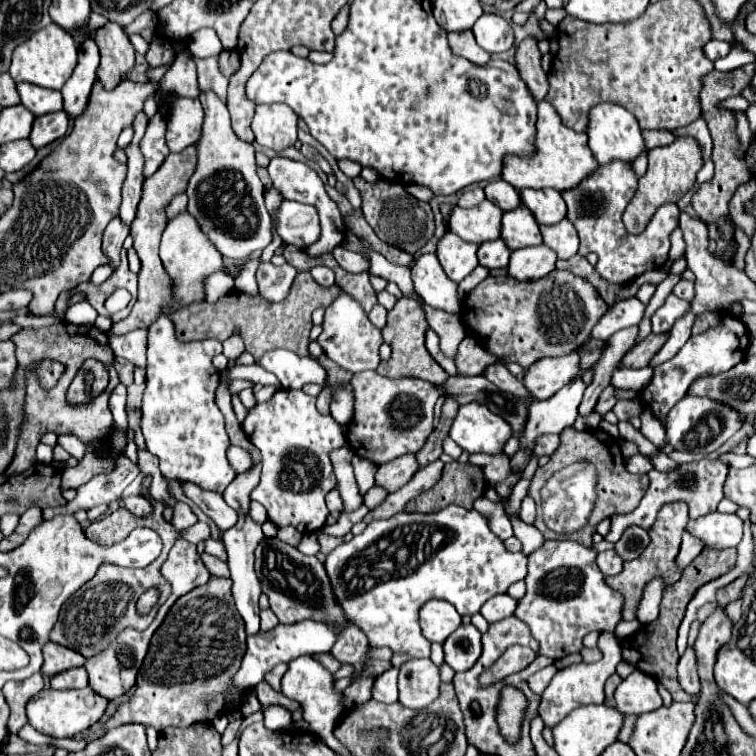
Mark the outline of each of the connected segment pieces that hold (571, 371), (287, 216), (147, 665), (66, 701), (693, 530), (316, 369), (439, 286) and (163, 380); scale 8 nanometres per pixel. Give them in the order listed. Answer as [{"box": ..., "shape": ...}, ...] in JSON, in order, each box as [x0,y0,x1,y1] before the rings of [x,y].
[{"box":[524,353,582,399],"shape":[[[570,353],[564,357],[548,357],[536,361],[524,375],[524,385],[536,399],[548,399],[564,385],[572,383],[582,373],[580,355]]]},{"box":[276,199,320,249],"shape":[[[284,199],[276,209],[276,231],[284,243],[304,249],[320,237],[320,215],[312,205]]]},{"box":[86,575,246,741],"shape":[[[212,575],[206,585],[188,591],[188,595],[182,595],[172,605],[162,625],[152,635],[134,695],[130,701],[118,705],[112,719],[86,741],[124,723],[142,723],[156,731],[164,731],[170,725],[190,727],[192,723],[202,721],[202,717],[208,719],[204,711],[204,695],[214,697],[228,687],[242,661],[242,651],[234,647],[234,639],[246,639],[244,621],[236,611],[230,583],[230,577]]]},{"box":[26,687,108,737],"shape":[[[90,687],[76,689],[76,691],[54,691],[44,689],[36,697],[30,699],[26,711],[28,711],[28,723],[50,737],[74,737],[86,729],[90,729],[94,723],[100,721],[108,705],[108,699],[96,695]]]},{"box":[686,511,742,547],"shape":[[[720,511],[708,513],[700,519],[692,519],[686,525],[688,533],[698,537],[706,547],[736,547],[742,541],[742,519],[734,515],[726,515]]]},{"box":[256,349,326,389],"shape":[[[288,349],[268,351],[262,359],[256,361],[262,369],[274,373],[282,387],[302,389],[306,383],[324,385],[326,371],[324,367],[310,357],[300,357]]]},{"box":[410,253,462,313],"shape":[[[428,253],[416,259],[410,271],[412,271],[412,281],[418,295],[422,295],[422,299],[430,307],[442,309],[448,313],[460,313],[462,299],[458,293],[458,283],[450,281],[444,275],[444,269],[440,267],[440,261],[436,259],[434,253]]]},{"box":[142,307,236,491],"shape":[[[164,307],[158,319],[148,329],[148,377],[142,397],[142,433],[146,437],[146,447],[160,459],[160,471],[166,479],[192,481],[208,491],[224,491],[236,477],[234,469],[228,465],[226,449],[230,447],[228,435],[224,431],[224,417],[216,405],[216,389],[220,383],[220,371],[212,365],[212,359],[222,353],[222,343],[216,339],[204,341],[180,341],[176,339],[176,329],[170,319],[172,309]]]}]

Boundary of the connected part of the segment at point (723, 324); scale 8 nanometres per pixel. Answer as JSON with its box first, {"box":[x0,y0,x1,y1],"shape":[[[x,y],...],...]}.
{"box":[642,313,748,421],"shape":[[[724,313],[720,319],[720,327],[712,327],[700,335],[692,335],[672,359],[654,367],[654,377],[652,377],[650,385],[642,391],[644,403],[652,409],[652,413],[660,421],[664,421],[666,413],[686,395],[692,379],[702,377],[702,375],[718,375],[718,373],[728,371],[730,367],[738,365],[746,357],[746,349],[748,349],[746,325],[740,319],[732,317],[730,313]]]}

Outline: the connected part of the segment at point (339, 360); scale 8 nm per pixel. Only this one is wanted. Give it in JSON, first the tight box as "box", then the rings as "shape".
{"box":[318,293,382,373],"shape":[[[340,293],[338,299],[330,307],[326,307],[322,329],[324,331],[320,333],[318,343],[336,365],[340,365],[342,369],[346,369],[350,373],[360,373],[360,371],[368,371],[368,369],[378,367],[378,363],[380,363],[378,349],[382,345],[380,329],[376,329],[368,321],[362,307],[348,293]]]}

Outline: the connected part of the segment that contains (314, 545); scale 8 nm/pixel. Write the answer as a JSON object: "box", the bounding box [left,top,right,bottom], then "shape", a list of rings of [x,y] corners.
{"box":[300,533,320,555],"shape":[[[308,533],[308,535],[304,535],[304,539],[300,541],[300,551],[304,553],[304,555],[318,555],[320,553],[320,545],[318,545],[318,541],[316,541],[316,535],[314,533]]]}

